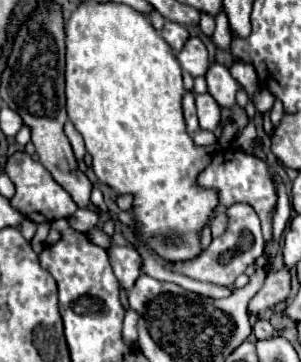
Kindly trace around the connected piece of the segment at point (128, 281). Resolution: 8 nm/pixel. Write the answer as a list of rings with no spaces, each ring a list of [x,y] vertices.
[[[116,246],[110,250],[112,270],[118,278],[120,288],[128,290],[134,286],[134,280],[140,276],[142,270],[142,256],[138,254],[136,246]]]

